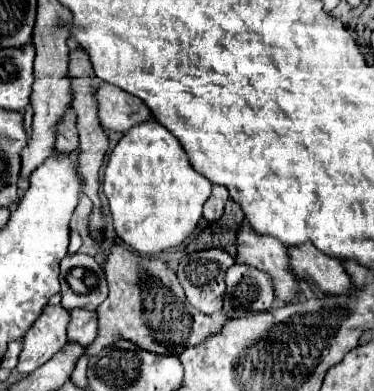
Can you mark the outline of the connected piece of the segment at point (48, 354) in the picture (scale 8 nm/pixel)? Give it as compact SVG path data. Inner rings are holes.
M47 305L23 337L23 351L19 355L17 371L33 373L49 361L67 343L69 321L69 311L63 305Z

